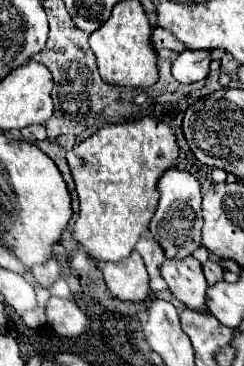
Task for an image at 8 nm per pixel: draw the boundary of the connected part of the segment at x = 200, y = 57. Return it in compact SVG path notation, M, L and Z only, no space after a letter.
M185 50L179 54L171 66L173 78L179 84L191 84L205 80L209 76L209 64L211 64L211 52L207 50Z

